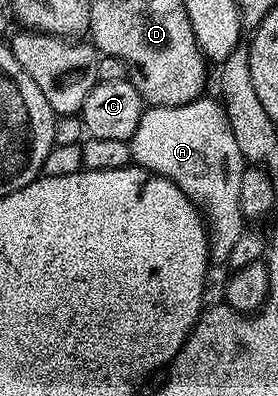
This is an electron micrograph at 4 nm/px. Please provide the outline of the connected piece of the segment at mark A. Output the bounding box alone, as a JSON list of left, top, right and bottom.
[130,97,246,267]

